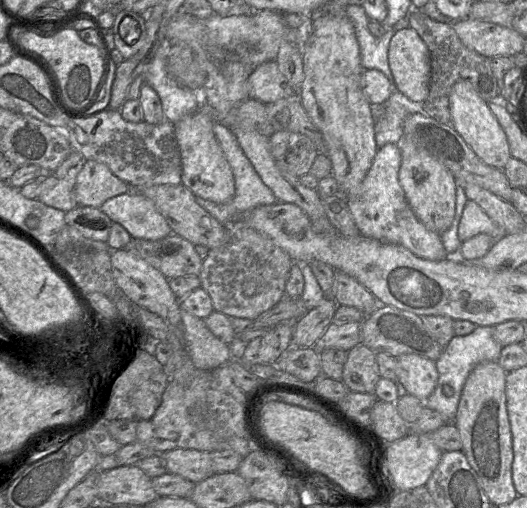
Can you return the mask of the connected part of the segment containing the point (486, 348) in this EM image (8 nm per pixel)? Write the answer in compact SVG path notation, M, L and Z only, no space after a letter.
M477 326L476 329L468 335L455 335L444 349L441 357L436 361L436 368L438 370L438 382L433 393L424 402L425 407L438 412L447 423L453 423L456 417L462 389L470 372L480 363L498 362L502 348L503 347L493 337L493 327Z

